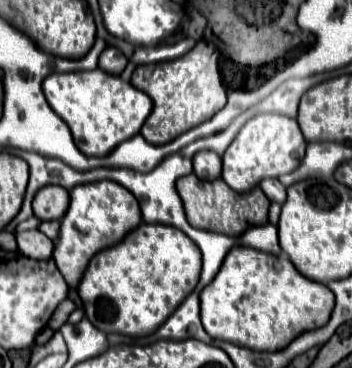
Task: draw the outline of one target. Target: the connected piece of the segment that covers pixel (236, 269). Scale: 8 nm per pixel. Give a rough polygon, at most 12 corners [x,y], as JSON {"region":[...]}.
{"region":[[235,246],[201,290],[211,338],[275,352],[325,326],[331,290]]}

